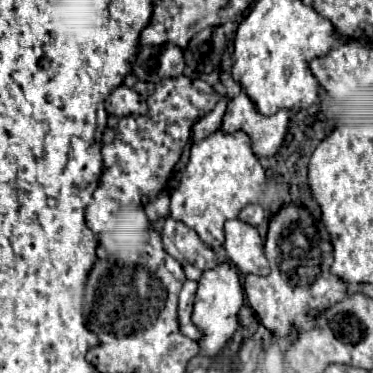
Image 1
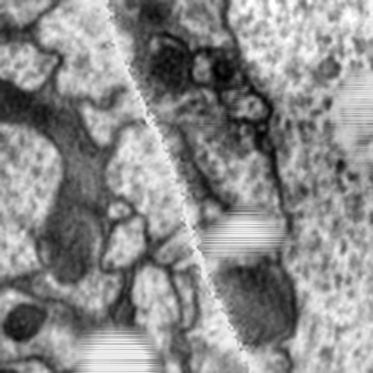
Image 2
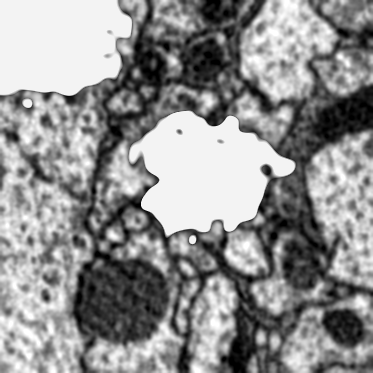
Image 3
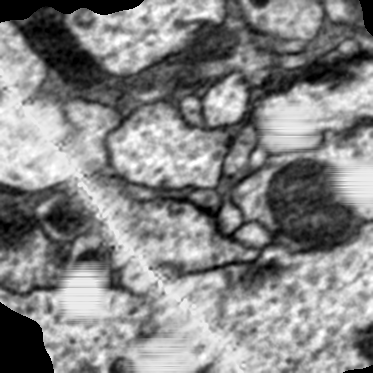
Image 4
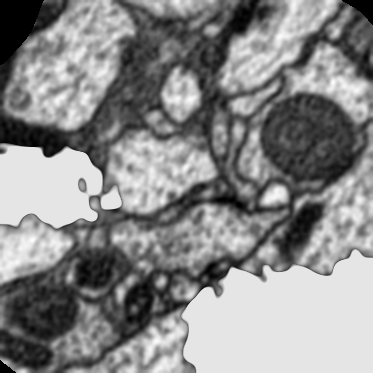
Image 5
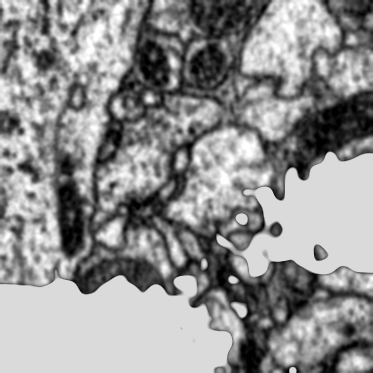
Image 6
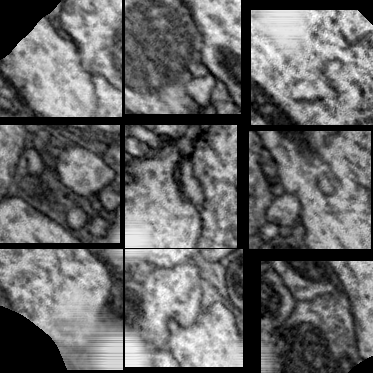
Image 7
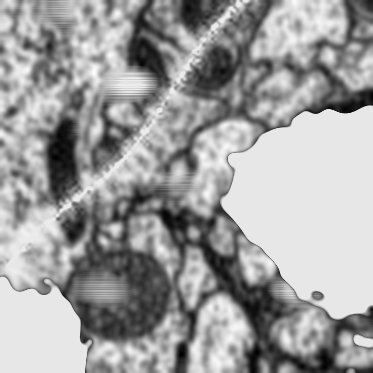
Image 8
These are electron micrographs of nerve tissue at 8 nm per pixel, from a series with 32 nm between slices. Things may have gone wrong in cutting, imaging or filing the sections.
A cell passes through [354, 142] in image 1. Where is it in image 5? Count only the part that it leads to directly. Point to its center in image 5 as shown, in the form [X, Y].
[61, 74]

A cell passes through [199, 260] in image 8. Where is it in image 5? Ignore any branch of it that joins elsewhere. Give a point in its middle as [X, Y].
[244, 105]

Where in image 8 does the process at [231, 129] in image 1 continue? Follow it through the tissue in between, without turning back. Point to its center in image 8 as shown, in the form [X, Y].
[284, 97]

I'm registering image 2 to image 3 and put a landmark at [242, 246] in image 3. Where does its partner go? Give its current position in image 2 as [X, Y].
[128, 240]

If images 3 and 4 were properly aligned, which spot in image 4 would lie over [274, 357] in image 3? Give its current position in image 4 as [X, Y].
[313, 40]

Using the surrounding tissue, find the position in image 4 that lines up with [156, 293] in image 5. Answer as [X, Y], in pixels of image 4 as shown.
[110, 265]

